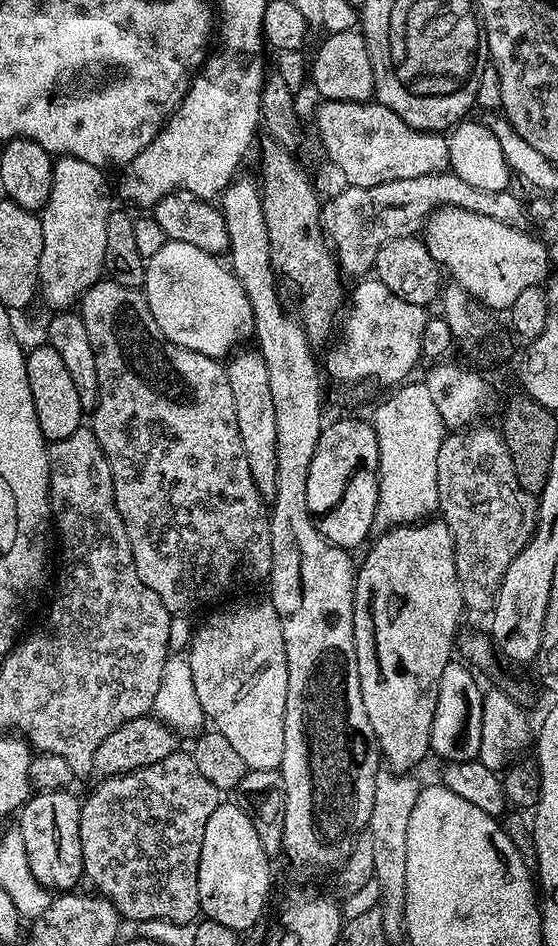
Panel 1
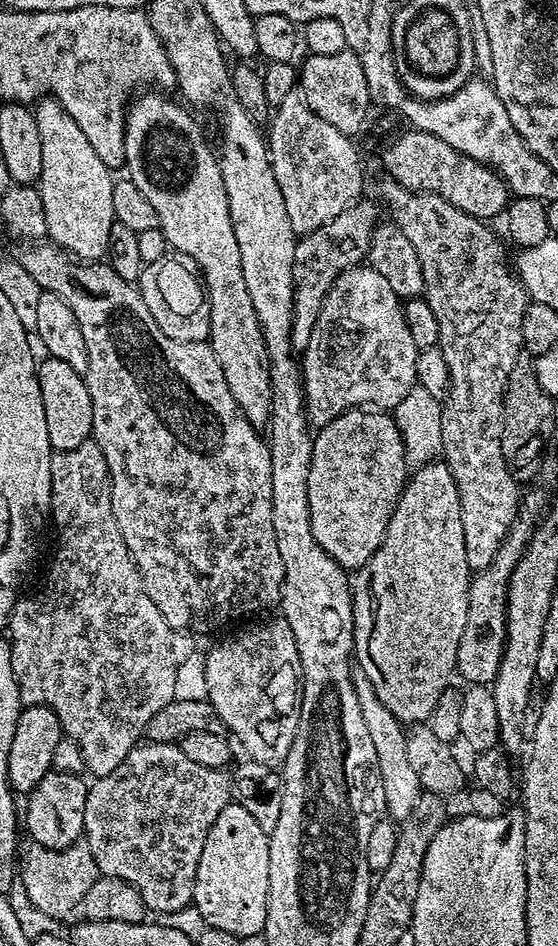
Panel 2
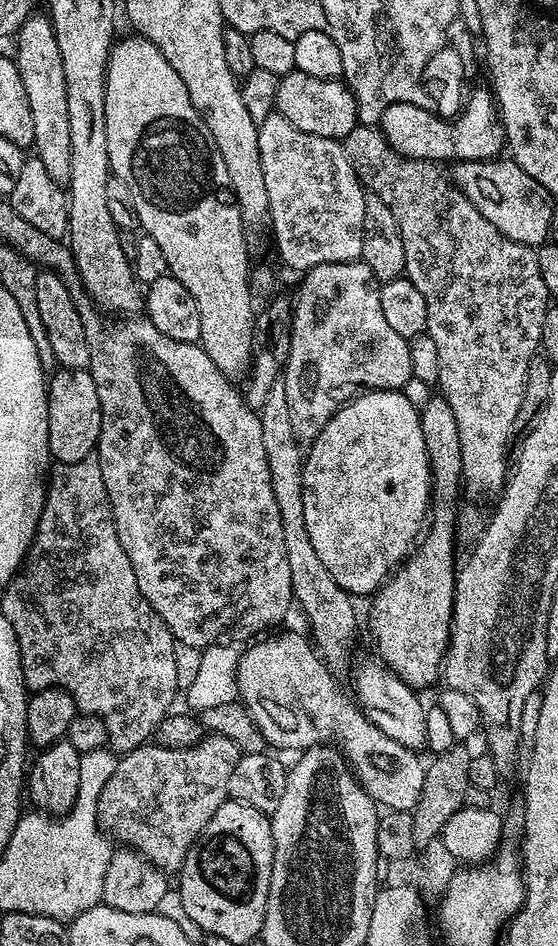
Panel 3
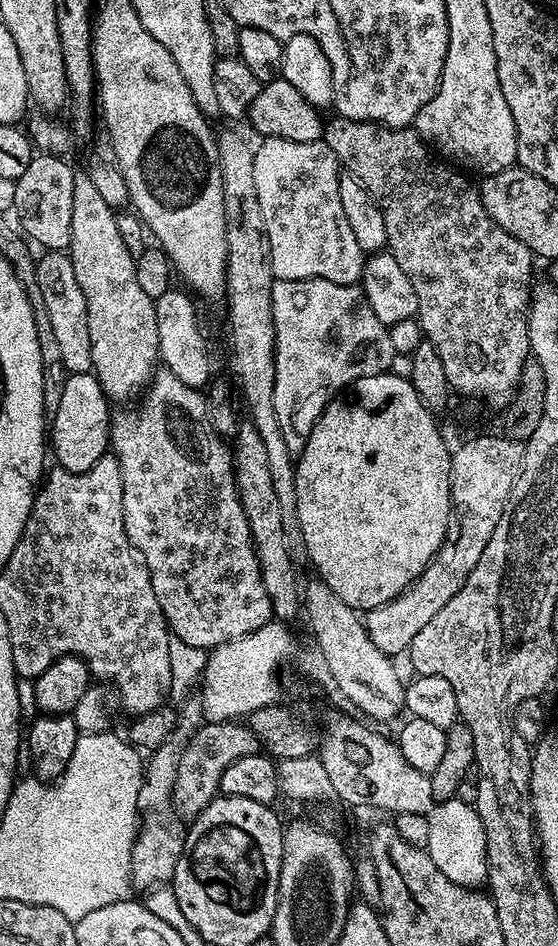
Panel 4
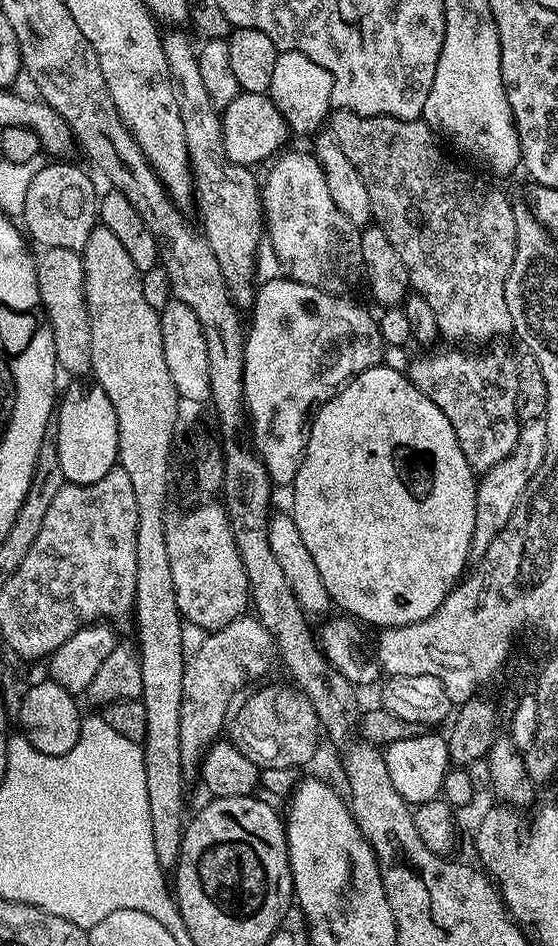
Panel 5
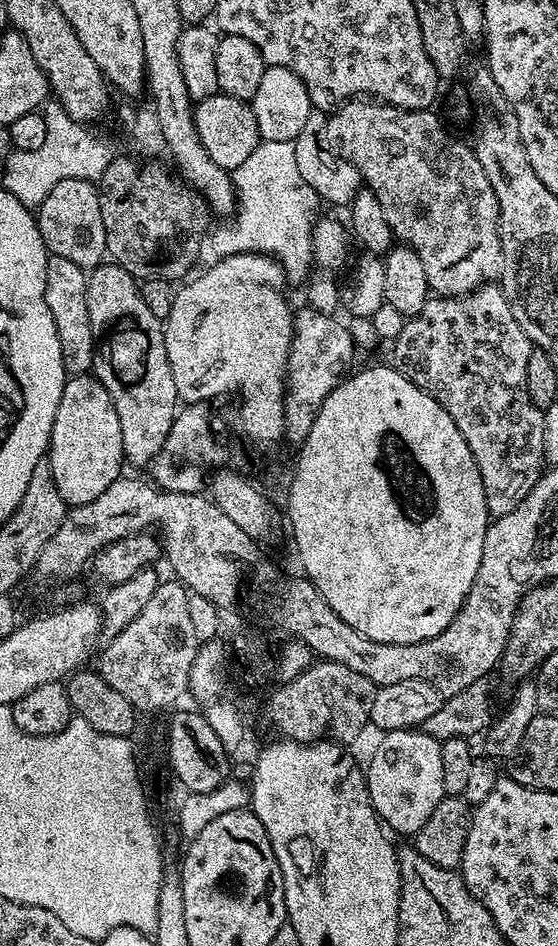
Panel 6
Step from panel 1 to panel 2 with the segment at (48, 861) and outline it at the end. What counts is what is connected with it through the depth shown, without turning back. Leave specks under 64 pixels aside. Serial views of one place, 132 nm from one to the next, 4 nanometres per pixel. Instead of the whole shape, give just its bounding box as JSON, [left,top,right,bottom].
[22,770,89,851]

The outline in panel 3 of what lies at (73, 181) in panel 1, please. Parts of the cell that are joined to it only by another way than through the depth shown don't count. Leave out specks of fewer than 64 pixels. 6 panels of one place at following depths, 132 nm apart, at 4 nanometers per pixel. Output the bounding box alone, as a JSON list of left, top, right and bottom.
[14,15,70,181]

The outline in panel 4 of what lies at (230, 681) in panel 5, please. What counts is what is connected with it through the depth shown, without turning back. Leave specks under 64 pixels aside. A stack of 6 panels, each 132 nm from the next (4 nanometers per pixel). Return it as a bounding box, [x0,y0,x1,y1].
[132,696,204,892]

